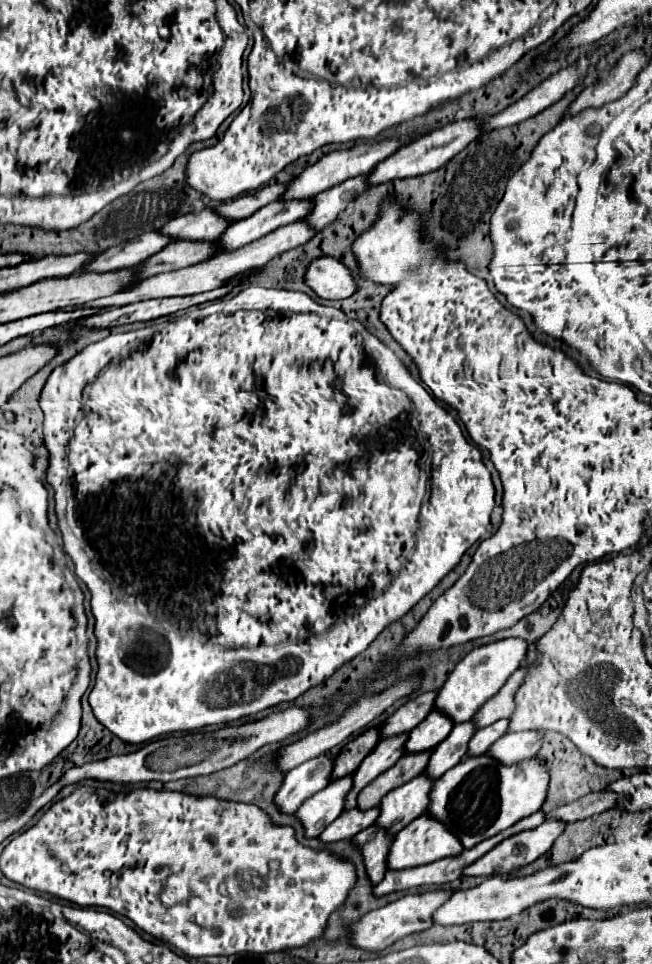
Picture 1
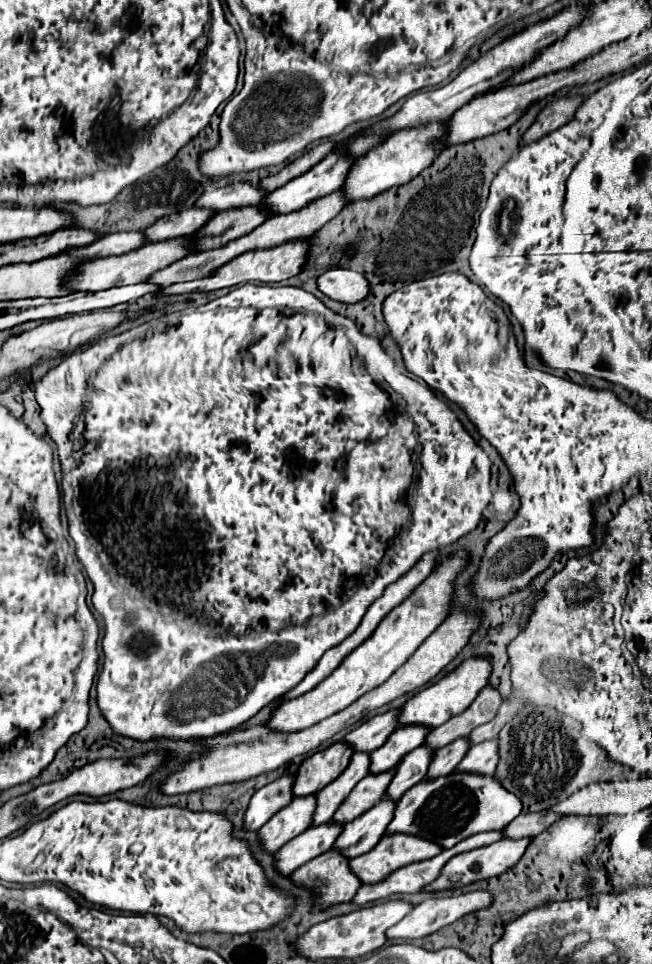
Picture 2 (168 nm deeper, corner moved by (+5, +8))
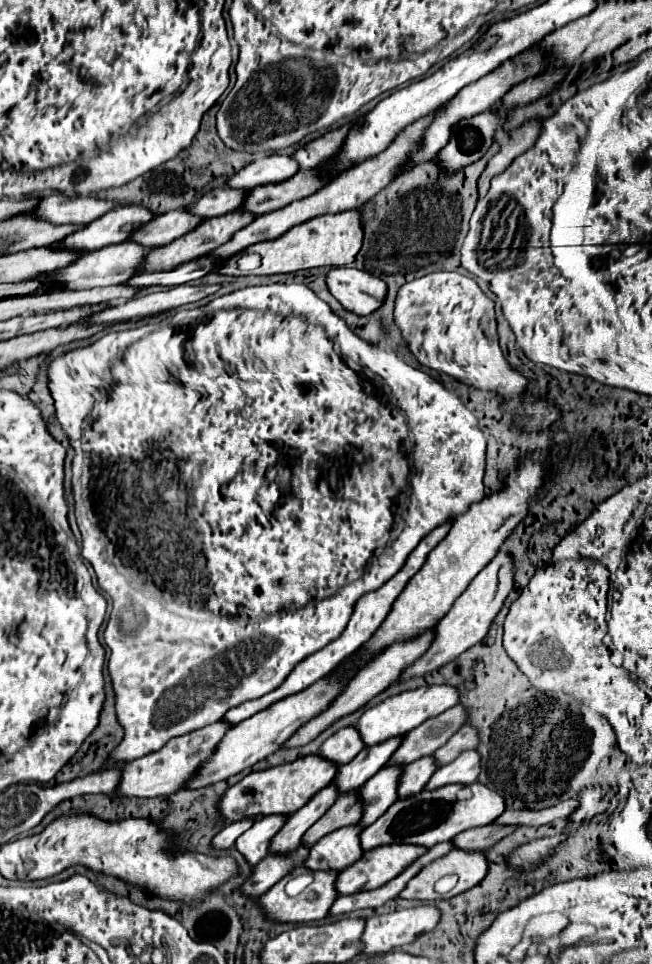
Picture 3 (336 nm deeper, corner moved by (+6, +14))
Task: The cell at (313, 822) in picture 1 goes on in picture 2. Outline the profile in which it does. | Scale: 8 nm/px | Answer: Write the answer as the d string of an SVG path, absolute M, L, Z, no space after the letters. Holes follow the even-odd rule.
M303 796L291 800L279 814L275 814L267 824L259 828L259 844L263 852L277 852L283 844L299 836L311 826L315 812L315 796Z

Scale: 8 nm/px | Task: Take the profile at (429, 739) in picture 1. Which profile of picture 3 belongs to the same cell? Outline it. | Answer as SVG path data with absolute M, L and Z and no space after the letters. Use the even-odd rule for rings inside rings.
M388 738L378 746L366 746L366 750L362 750L352 762L338 768L334 782L340 786L340 790L354 790L354 786L362 786L374 772L384 768L390 756L398 750L400 742L402 738Z

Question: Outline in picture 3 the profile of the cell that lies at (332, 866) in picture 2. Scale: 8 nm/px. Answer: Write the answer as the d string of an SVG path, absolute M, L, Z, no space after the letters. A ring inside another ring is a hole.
M295 868L290 874L284 876L278 884L274 884L266 894L260 896L260 902L262 902L262 908L266 910L268 918L274 918L278 922L314 922L314 920L322 920L328 916L332 904L336 902L338 898L338 890L336 890L336 878L338 878L338 872L336 870L316 870L314 872L314 882L298 896L290 898L286 892L284 892L284 886L286 882L291 880L294 876L306 872L305 868Z

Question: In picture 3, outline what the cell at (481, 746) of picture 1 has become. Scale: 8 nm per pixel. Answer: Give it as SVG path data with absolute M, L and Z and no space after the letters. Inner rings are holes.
M426 756L408 764L404 768L404 774L398 786L398 796L406 798L406 794L418 794L418 790L422 790L428 784L428 780L436 770L438 770L438 764L434 756Z

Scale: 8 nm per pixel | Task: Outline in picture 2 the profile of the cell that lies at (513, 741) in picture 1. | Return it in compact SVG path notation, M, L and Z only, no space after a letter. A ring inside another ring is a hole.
M487 740L477 746L471 746L463 758L463 762L457 764L455 772L471 772L479 776L491 776L495 772L495 766L499 762L497 754L497 740Z

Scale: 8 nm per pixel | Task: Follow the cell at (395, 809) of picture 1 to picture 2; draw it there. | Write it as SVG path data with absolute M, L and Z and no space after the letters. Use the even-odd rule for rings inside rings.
M383 798L363 816L355 818L353 822L347 822L343 826L343 834L339 834L339 840L333 844L333 848L337 852L343 852L343 856L347 856L349 860L369 852L381 840L387 824L393 818L393 812L395 802Z

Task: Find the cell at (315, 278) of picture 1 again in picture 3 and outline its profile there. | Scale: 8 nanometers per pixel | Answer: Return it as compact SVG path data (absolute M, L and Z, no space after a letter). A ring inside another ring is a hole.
M332 268L326 274L326 284L330 294L350 312L368 316L376 308L380 308L386 296L386 284L362 270L356 268Z

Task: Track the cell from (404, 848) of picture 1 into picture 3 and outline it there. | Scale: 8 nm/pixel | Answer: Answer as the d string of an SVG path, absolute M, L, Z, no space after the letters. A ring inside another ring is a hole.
M386 844L374 850L366 850L358 862L338 874L338 892L342 896L360 890L374 890L398 876L424 852L424 846L410 844Z

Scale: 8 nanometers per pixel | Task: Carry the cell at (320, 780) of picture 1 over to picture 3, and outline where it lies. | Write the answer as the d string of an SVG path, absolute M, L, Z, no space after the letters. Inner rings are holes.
M242 818L242 820L236 820L236 822L232 822L232 824L226 824L226 826L212 838L212 846L214 846L214 848L230 848L230 846L234 846L236 838L238 838L246 828L250 828L252 824L254 824L252 818Z

